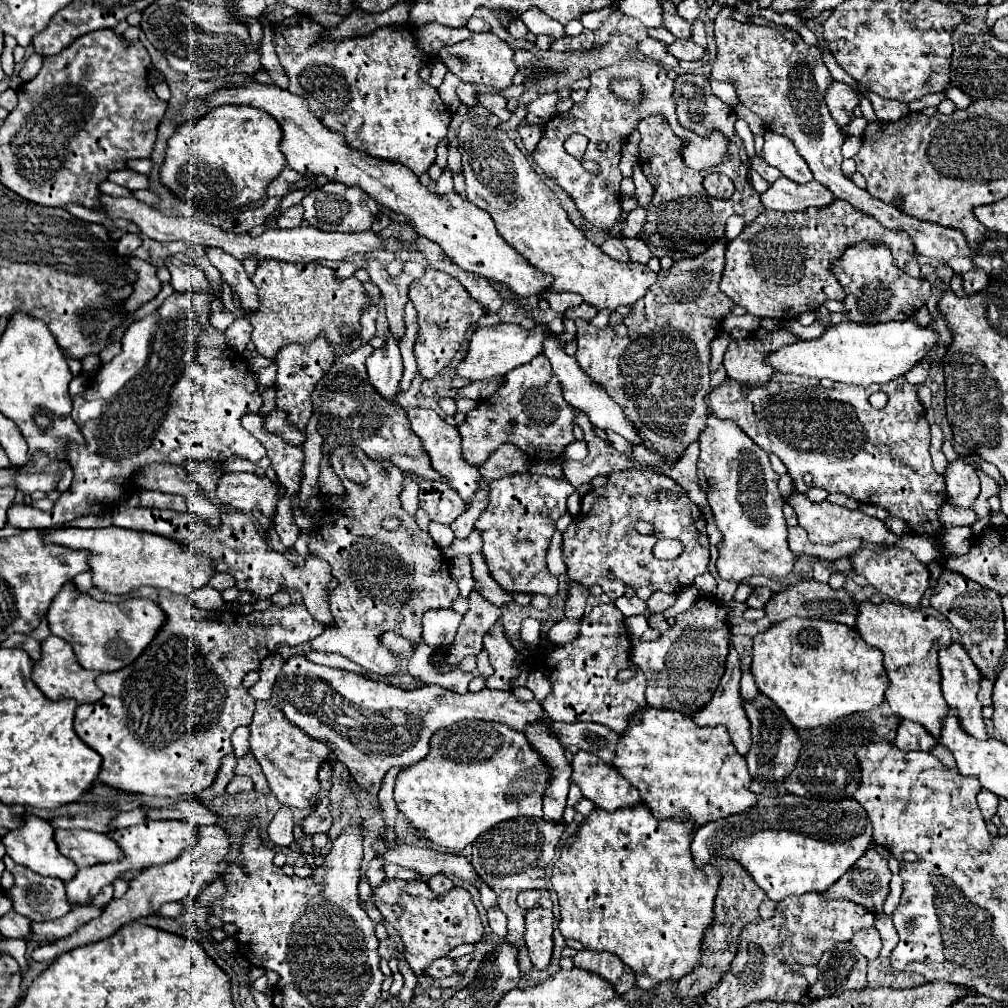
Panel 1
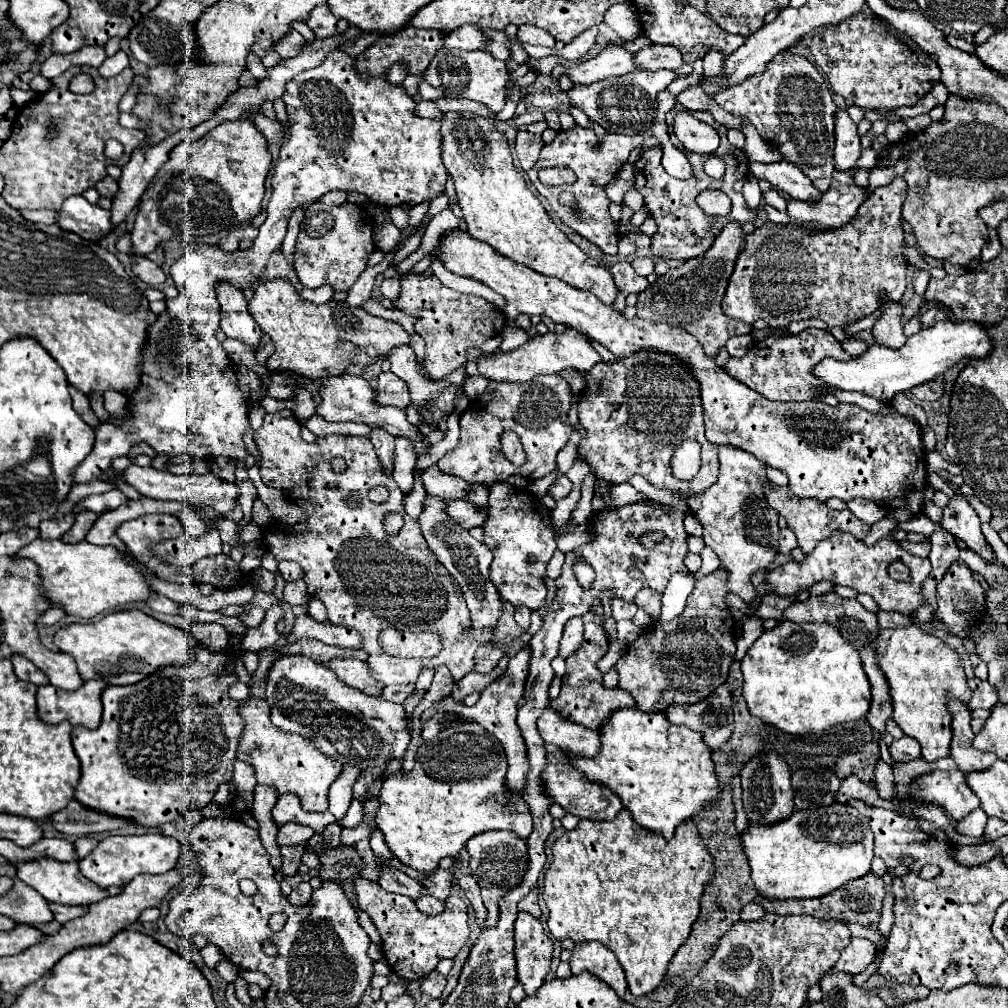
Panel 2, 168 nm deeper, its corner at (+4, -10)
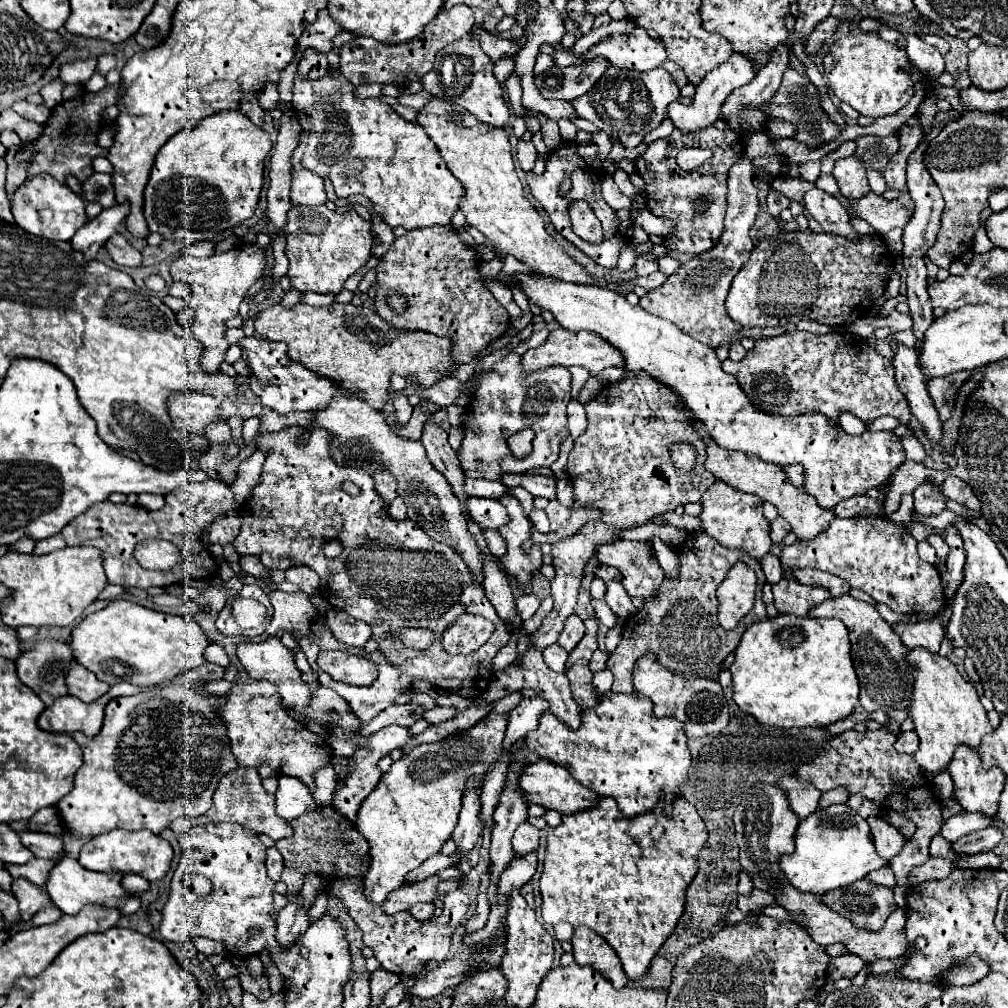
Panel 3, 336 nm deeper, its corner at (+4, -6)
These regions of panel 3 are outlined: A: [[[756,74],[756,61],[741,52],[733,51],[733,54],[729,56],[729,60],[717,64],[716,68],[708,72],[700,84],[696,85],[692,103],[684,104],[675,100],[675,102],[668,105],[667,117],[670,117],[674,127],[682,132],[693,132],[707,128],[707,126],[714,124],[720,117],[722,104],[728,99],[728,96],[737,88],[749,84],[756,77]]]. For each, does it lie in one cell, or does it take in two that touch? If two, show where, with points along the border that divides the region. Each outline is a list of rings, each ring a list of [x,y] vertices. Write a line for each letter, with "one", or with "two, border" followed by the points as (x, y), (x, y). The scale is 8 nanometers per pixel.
A: one

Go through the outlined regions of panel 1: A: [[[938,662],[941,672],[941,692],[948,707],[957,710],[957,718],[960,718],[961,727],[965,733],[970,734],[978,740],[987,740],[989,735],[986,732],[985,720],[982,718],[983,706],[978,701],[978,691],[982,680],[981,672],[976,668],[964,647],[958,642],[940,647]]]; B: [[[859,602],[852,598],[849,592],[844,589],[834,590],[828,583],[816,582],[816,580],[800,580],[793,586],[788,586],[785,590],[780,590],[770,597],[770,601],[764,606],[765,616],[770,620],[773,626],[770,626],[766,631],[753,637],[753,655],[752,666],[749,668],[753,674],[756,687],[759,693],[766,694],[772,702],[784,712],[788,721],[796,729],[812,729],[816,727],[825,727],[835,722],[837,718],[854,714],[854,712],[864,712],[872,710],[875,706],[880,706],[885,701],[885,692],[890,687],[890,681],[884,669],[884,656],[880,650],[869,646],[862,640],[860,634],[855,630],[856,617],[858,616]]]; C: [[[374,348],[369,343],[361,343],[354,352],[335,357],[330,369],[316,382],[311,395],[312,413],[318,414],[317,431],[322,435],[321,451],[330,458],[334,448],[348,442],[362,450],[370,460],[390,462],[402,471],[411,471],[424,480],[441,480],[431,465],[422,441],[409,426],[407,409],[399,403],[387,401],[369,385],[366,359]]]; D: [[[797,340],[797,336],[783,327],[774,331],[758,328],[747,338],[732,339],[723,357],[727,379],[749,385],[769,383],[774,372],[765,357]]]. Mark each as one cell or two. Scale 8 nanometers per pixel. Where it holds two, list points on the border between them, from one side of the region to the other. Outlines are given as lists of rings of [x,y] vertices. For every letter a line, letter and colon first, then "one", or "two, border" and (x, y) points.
A: one
B: two, border (773, 625), (782, 619), (797, 616), (838, 621), (854, 629)
C: one
D: one

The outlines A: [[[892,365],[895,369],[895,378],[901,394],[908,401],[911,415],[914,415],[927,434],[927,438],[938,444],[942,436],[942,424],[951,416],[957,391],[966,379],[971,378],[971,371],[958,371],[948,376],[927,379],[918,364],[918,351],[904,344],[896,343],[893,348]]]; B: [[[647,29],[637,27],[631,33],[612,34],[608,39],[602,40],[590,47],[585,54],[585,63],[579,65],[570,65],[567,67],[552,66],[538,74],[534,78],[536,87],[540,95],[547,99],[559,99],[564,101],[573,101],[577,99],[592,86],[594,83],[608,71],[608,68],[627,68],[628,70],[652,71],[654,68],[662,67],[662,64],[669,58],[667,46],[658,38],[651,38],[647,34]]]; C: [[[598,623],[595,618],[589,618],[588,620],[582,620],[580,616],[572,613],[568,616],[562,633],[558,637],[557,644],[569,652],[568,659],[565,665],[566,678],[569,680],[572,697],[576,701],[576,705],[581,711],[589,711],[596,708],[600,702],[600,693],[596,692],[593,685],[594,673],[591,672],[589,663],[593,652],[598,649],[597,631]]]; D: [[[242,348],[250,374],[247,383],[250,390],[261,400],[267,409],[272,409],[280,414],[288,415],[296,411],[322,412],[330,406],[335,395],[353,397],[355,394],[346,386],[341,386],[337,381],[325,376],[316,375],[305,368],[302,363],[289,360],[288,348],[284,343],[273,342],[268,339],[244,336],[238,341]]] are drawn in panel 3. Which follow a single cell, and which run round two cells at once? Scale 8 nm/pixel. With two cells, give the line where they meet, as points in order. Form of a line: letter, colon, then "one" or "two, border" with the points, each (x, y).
A: two, border (927, 379), (927, 393), (937, 412), (938, 418), (942, 422)
B: two, border (585, 62), (594, 57), (605, 57), (611, 66)
C: two, border (585, 620), (584, 634), (569, 653)
D: one

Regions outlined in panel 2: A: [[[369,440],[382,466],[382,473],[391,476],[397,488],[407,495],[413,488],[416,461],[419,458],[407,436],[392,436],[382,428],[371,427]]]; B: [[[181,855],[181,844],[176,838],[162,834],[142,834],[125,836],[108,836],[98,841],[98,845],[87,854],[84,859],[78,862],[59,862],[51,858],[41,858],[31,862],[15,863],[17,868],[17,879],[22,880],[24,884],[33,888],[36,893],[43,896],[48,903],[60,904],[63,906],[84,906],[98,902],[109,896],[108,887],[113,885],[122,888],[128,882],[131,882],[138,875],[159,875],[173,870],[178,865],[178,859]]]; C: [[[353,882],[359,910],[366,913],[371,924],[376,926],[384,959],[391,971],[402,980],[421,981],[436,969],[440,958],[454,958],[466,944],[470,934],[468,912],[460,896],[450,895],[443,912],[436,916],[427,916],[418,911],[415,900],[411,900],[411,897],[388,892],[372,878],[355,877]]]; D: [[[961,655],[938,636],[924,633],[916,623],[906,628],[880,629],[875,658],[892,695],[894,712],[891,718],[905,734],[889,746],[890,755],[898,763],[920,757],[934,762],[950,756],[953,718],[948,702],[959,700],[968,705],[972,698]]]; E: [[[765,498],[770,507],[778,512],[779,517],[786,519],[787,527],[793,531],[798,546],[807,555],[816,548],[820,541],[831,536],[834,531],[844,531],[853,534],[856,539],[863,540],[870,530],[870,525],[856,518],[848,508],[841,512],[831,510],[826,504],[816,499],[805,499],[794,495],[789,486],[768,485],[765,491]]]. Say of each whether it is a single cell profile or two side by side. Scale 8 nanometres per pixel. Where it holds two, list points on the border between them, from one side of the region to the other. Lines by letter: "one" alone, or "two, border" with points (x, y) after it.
A: two, border (395, 437), (393, 456), (391, 475)
B: two, border (78, 862), (79, 869), (85, 877), (106, 889)
C: one
D: two, border (905, 735), (909, 735), (919, 744), (921, 756)
E: one

